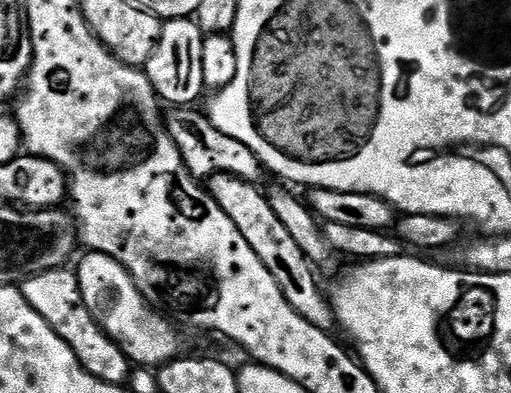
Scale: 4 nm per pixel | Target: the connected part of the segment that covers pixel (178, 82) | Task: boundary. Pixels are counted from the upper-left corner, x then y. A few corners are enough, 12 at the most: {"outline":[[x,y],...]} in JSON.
{"outline":[[195,19],[165,20],[146,71],[165,105],[206,89]]}

